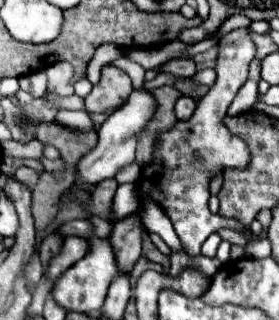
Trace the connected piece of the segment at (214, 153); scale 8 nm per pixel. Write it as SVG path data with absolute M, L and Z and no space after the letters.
M247 28L233 30L219 40L219 54L217 54L217 66L215 66L217 82L199 100L189 120L179 120L175 128L161 134L159 148L155 152L153 162L141 170L141 176L135 182L139 198L149 196L157 204L161 204L161 208L173 222L173 228L183 244L183 250L191 258L201 254L201 244L207 240L209 234L217 232L219 228L233 229L250 236L249 243L253 241L250 229L246 229L238 220L219 218L211 214L207 206L209 178L213 176L213 172L225 170L225 168L245 168L245 164L249 162L247 144L241 138L233 136L223 126L223 118L237 90L245 84L247 74L249 74L249 64L253 58L255 58L255 44L249 38Z

